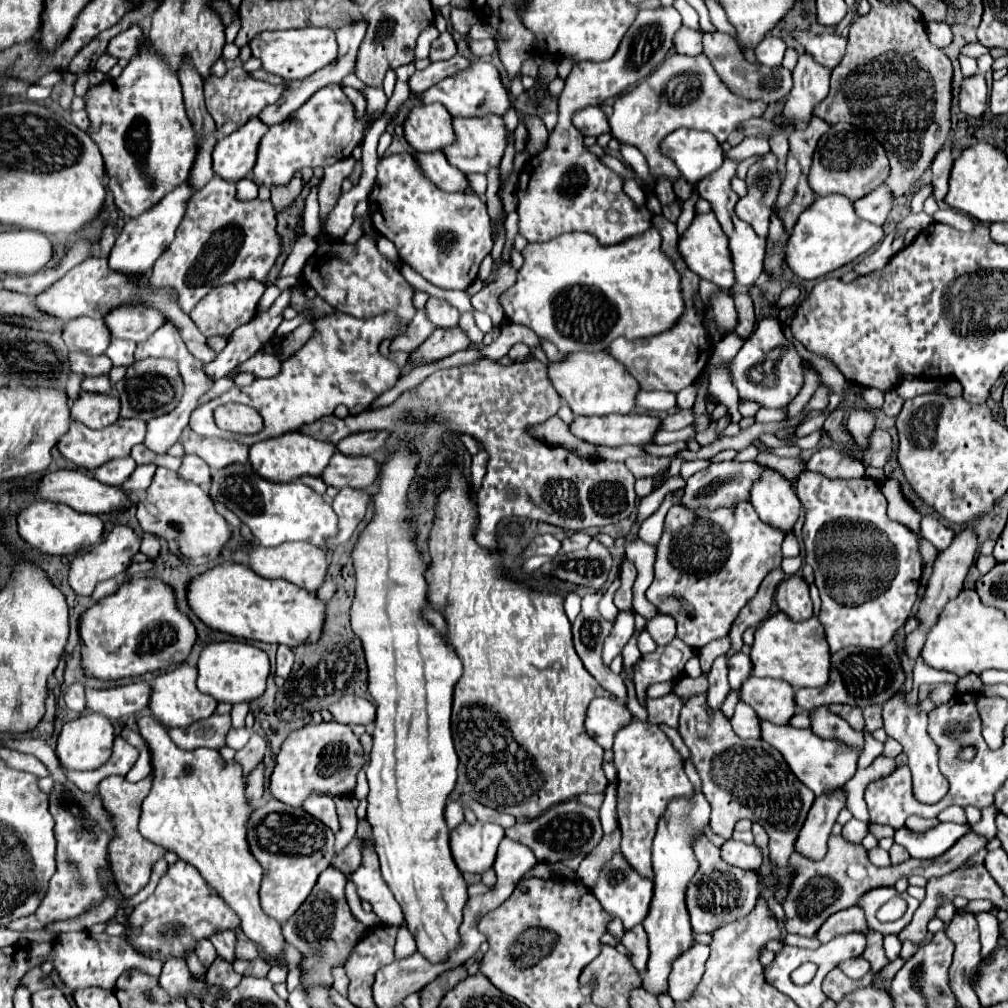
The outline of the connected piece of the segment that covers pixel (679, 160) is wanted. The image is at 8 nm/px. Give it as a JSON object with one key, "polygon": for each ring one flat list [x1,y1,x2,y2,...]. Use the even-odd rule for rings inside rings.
{"polygon":[[677,129,665,137,661,147,689,183,701,181,723,165,725,153,717,139,707,131]]}

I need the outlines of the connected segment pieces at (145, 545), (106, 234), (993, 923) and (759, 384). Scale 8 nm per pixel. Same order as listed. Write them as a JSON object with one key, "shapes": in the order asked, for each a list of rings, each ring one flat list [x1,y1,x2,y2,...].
{"shapes":[[[143,535,139,551,141,551,143,555,147,555,149,559,155,559,157,553,159,553,159,539,155,539,155,535]],[[107,225,105,229,103,229,103,237,101,237,101,253,99,253,99,257,107,257,109,255,109,251,111,251,111,247,113,247,113,243,115,243,115,229,111,227,111,225]],[[975,913,977,925,979,925,979,937,981,937,981,951,983,957,993,951,999,937,999,921,993,913]],[[767,315,757,323,753,335,729,363,729,373,741,399,755,401,761,407,785,407,803,387,803,365,805,359,799,357,791,341,781,333,779,317]]]}

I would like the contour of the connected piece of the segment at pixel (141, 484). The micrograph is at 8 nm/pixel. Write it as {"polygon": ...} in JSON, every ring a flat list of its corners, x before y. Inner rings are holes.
{"polygon":[[139,465,135,469,135,473,131,475,131,479,123,485,125,491,137,491,137,489,147,489,151,485,151,479,153,479,153,473,155,473,155,465]]}

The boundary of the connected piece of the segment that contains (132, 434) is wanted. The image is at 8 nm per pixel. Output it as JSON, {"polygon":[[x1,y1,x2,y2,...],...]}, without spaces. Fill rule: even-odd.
{"polygon":[[119,419,119,423,115,423,111,427,105,427,103,431,95,431,95,429,83,427,83,423,71,423,69,431,59,439,57,449,61,451,61,455,71,459,77,467,93,471,93,469,97,469,99,465,103,465,103,463,107,463,111,459,129,457,131,447,141,443,143,435,145,435,145,423,137,421,137,419,133,419,133,421]]}

